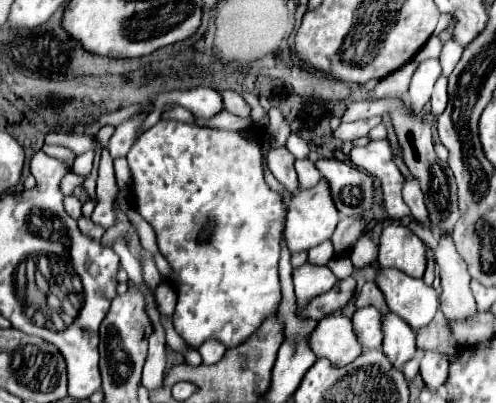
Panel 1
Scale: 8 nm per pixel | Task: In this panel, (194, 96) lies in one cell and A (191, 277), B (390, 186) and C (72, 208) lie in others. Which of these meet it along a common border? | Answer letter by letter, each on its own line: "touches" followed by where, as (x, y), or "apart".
A: touches (149, 128)
B: apart
C: apart

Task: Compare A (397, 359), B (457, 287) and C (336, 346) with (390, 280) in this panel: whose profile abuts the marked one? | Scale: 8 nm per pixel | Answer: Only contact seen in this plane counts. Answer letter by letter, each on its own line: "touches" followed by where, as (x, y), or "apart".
A: touches (403, 319)
B: touches (439, 301)
C: apart

